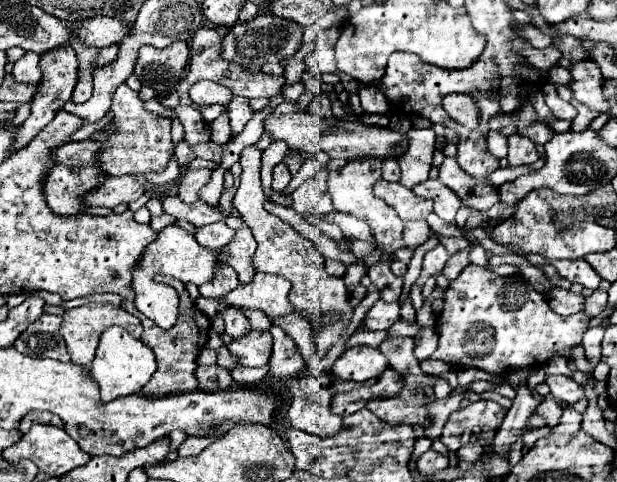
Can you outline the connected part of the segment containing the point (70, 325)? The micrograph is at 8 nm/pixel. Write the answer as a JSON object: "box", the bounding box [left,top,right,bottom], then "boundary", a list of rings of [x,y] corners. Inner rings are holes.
{"box":[61,304,143,366],"boundary":[[[85,304],[85,306],[79,306],[79,308],[73,308],[73,310],[67,310],[63,314],[63,324],[61,324],[61,334],[67,342],[67,348],[69,348],[69,354],[71,354],[71,360],[73,364],[81,364],[81,366],[89,366],[93,356],[95,356],[95,348],[99,344],[99,336],[103,334],[103,330],[107,330],[109,326],[123,326],[125,330],[131,332],[133,338],[139,338],[141,332],[143,332],[143,326],[141,322],[129,314],[127,310],[123,310],[121,306],[115,306],[115,304]]]}

